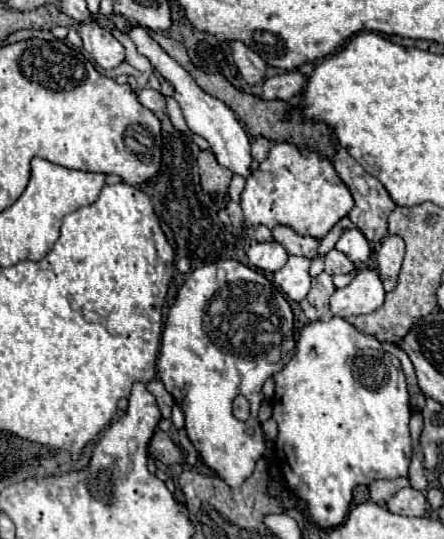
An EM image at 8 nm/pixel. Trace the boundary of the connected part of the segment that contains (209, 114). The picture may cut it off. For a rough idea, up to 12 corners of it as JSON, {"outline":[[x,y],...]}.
{"outline":[[132,23],[138,53],[174,85],[188,127],[218,163],[246,179],[250,141],[222,101],[196,85]]}

